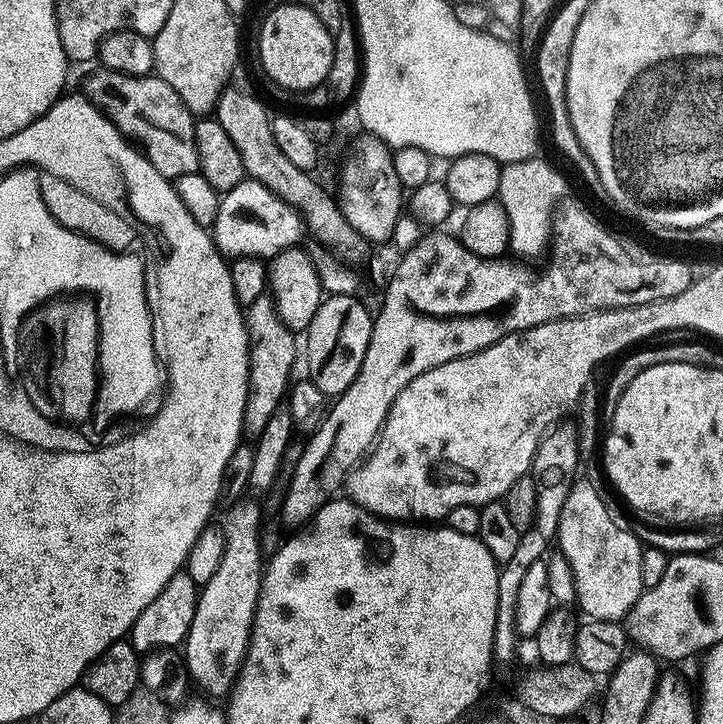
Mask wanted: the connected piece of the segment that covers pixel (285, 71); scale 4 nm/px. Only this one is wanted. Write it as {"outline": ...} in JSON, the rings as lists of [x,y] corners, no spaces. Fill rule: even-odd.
{"outline":[[[299,2],[280,4],[264,16],[260,24],[260,64],[264,72],[280,88],[289,88],[293,94],[309,92],[327,81],[334,62],[334,37],[318,14]]]}

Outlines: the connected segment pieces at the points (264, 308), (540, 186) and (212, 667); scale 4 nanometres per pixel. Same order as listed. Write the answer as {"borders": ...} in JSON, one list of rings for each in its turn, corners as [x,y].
{"borders":[[[[265,294],[246,305],[248,325],[248,397],[244,411],[244,432],[259,434],[270,418],[285,403],[293,379],[292,367],[296,364],[297,333],[291,332],[282,322],[276,309],[275,299]]],[[[535,156],[522,162],[505,164],[501,167],[497,199],[507,214],[510,226],[509,249],[526,258],[545,253],[551,241],[552,226],[559,204],[567,197],[565,178],[542,156]]],[[[239,499],[224,516],[222,527],[226,538],[226,550],[214,578],[200,588],[198,606],[194,610],[194,622],[190,622],[188,636],[182,645],[182,668],[187,679],[204,696],[224,696],[231,693],[240,668],[248,653],[252,637],[252,623],[264,581],[266,557],[260,549],[260,510]]]]}

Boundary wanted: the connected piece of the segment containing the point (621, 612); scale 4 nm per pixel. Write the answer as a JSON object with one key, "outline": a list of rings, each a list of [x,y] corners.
{"outline":[[[573,483],[566,498],[566,506],[562,506],[559,544],[559,555],[564,556],[566,562],[570,562],[570,570],[574,570],[576,601],[578,608],[585,612],[583,615],[593,620],[623,621],[645,589],[642,582],[642,541],[612,517],[611,510],[604,505],[604,500],[594,485]]]}

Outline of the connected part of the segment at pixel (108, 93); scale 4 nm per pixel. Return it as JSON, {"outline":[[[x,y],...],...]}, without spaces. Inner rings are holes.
{"outline":[[[99,71],[88,80],[88,99],[120,133],[139,145],[154,170],[173,182],[182,174],[197,171],[200,155],[194,142],[196,120],[172,87],[155,74],[127,76],[121,72]]]}

